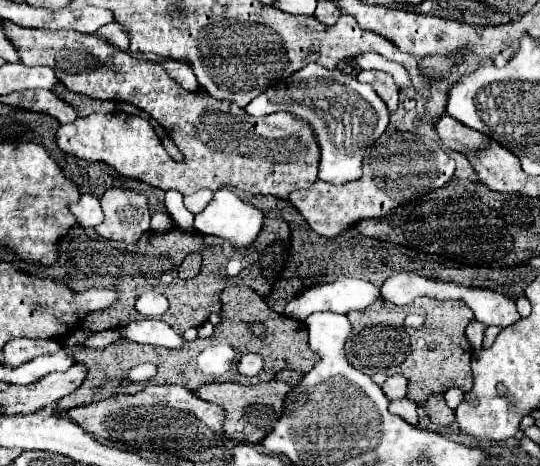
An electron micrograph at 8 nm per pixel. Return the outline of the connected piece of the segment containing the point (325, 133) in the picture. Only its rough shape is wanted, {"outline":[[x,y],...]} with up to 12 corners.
{"outline":[[306,65],[246,105],[288,111],[320,145],[318,179],[362,175],[390,111],[372,85]]}

